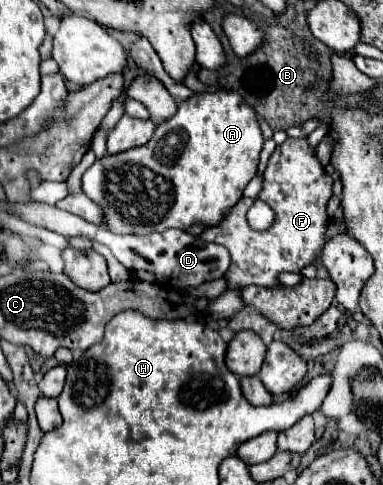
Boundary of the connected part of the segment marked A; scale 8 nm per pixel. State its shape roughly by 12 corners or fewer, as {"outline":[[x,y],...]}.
{"outline":[[195,93],[95,161],[113,233],[213,227],[255,177],[255,109]]}

